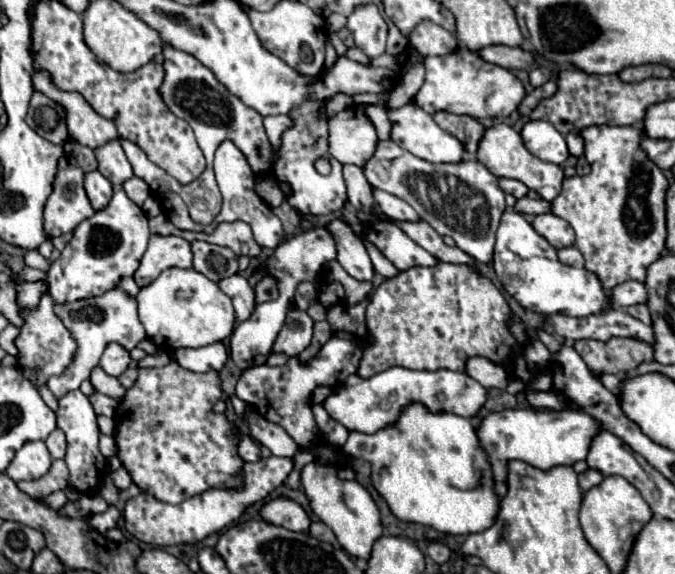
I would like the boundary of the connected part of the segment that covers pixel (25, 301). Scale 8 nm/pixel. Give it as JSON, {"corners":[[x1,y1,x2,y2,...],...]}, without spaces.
{"corners":[[35,280,35,282,19,282,15,284,15,290,17,290,17,306,19,310,23,310,23,308,35,308,41,296,47,294,49,286,43,280]]}

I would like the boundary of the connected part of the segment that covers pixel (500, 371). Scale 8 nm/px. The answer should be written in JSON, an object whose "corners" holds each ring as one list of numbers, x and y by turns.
{"corners":[[481,356,469,358,465,372,485,388,505,388,509,382,509,374,505,372,505,368,497,368,495,362]]}

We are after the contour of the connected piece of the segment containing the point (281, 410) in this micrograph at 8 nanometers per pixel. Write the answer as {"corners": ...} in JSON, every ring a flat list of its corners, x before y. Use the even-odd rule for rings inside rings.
{"corners":[[333,336,319,354,309,360,301,362,297,356,291,356,283,366,251,366,243,370,237,382,237,396,247,404,255,406,255,410,265,416,267,420,285,428,285,432,301,446,313,446,317,440,317,422,310,406,311,392,317,386,335,386,337,382,345,382,349,374,355,374,359,368,359,360,363,356,363,344,355,340,343,340]]}

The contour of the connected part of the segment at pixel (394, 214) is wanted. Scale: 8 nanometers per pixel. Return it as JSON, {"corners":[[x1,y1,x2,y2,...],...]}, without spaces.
{"corners":[[373,188,373,198,375,198,379,210,383,214,387,214,389,218,395,218,395,220,419,220,419,214,405,200,397,198,397,196,389,194,389,192]]}

